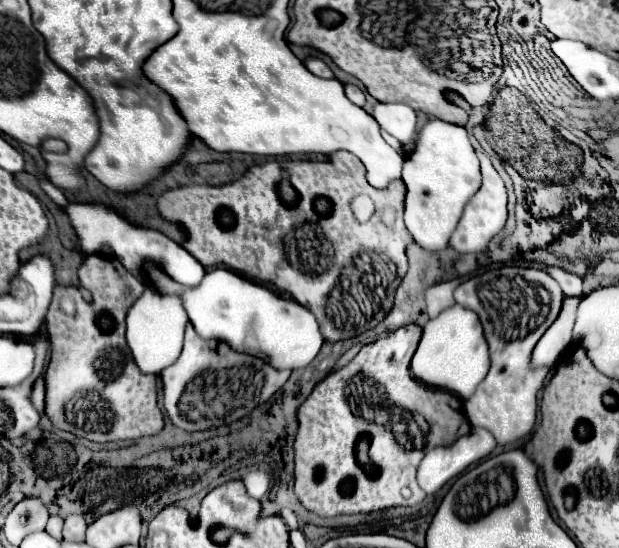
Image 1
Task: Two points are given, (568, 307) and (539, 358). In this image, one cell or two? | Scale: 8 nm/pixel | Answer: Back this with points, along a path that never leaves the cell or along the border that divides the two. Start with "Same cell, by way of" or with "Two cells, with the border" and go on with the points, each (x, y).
Same cell, by way of (559, 333)

